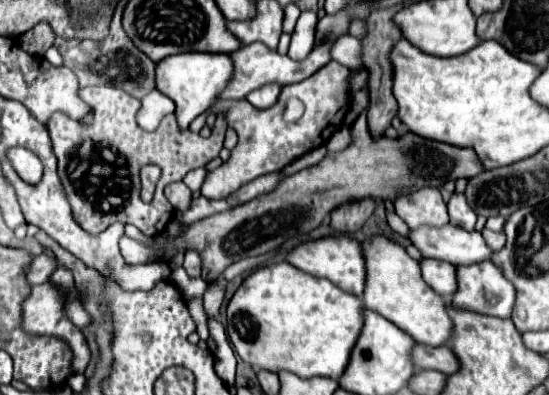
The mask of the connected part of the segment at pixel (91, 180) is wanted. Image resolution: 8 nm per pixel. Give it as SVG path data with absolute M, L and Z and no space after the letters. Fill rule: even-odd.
M90 86L80 90L80 98L94 108L94 116L88 124L82 126L64 114L54 114L48 122L54 154L58 158L58 174L76 222L94 236L118 220L134 224L147 236L160 234L166 228L166 222L174 216L174 208L164 198L162 190L168 184L182 180L190 170L206 166L220 154L224 132L228 128L224 118L216 118L210 138L200 138L200 134L180 130L174 114L164 116L156 132L146 132L136 122L136 112L142 106L140 100L132 98L124 90L116 90L114 86ZM146 164L156 164L162 168L160 184L150 204L140 200L140 168Z

